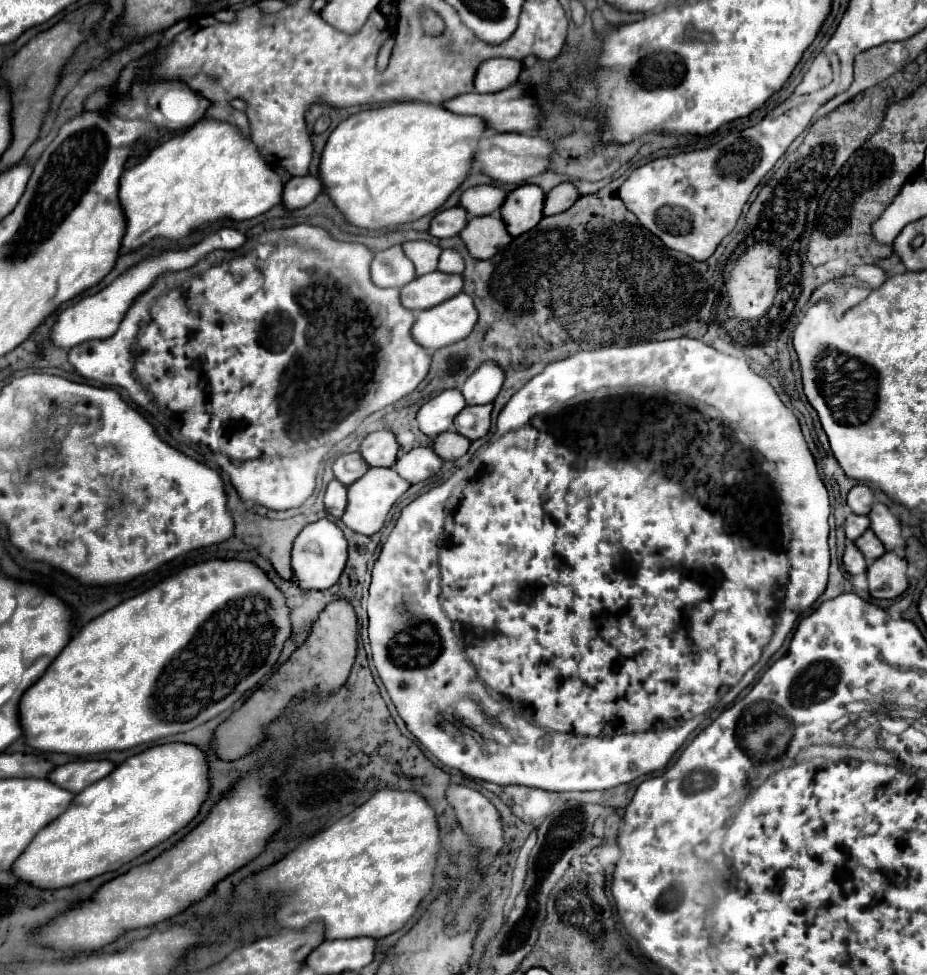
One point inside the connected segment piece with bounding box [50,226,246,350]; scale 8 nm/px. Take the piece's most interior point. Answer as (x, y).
(96, 316)

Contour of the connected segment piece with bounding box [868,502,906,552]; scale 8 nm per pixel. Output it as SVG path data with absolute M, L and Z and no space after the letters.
M874 504L874 510L868 514L870 516L870 528L872 532L882 540L884 548L892 552L894 548L906 548L906 540L902 538L902 526L896 516L888 512L884 504Z

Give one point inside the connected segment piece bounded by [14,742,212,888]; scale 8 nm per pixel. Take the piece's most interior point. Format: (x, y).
(155, 793)

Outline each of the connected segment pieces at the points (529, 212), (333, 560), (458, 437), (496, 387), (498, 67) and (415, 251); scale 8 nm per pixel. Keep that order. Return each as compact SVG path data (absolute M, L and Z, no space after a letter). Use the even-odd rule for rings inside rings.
M524 184L512 190L502 204L502 220L506 222L506 228L510 236L520 236L522 232L532 230L542 218L544 218L544 200L546 194L540 186Z
M322 518L318 522L308 524L296 538L294 548L292 548L292 568L294 568L294 578L304 586L304 588L330 588L332 584L336 584L338 576L342 574L342 568L346 564L348 558L348 542L342 534L342 530L328 518ZM314 544L318 548L318 552L310 550L308 546Z
M450 430L450 432L444 432L442 436L438 436L434 440L432 448L436 450L436 454L440 458L444 458L444 460L456 460L456 458L460 458L460 456L464 456L468 452L470 440L466 436L462 436L462 434L458 434L458 432Z
M484 362L478 368L478 372L474 372L466 380L466 384L462 388L466 404L474 406L474 404L490 404L490 402L494 402L496 396L502 390L504 378L506 378L504 370L498 368L496 362Z
M488 60L480 64L476 78L474 78L474 88L480 94L488 92L498 92L508 86L512 86L516 80L504 80L504 64L498 64L498 60Z
M416 240L416 242L406 242L402 248L406 256L414 262L418 276L434 272L438 268L438 258L442 252L440 246L426 242L426 240Z

